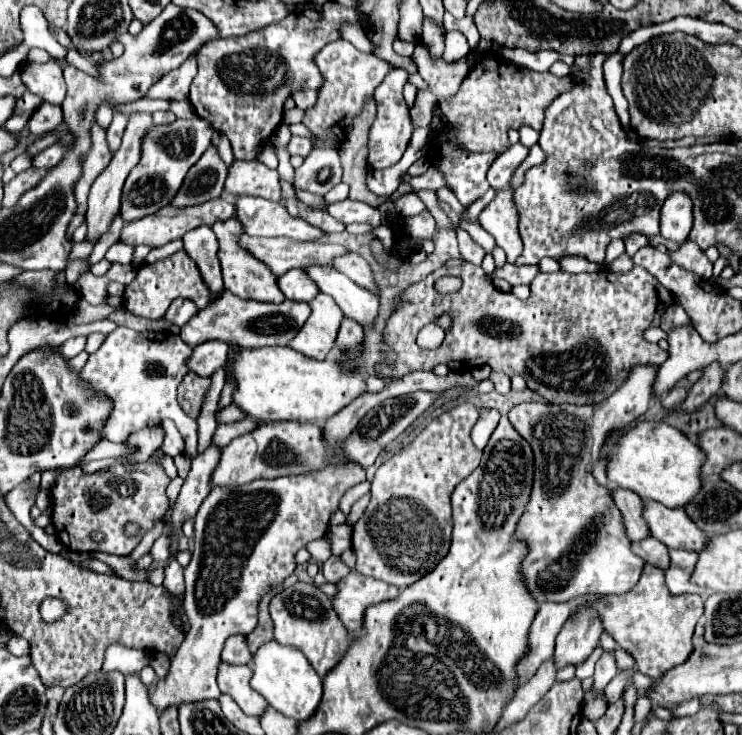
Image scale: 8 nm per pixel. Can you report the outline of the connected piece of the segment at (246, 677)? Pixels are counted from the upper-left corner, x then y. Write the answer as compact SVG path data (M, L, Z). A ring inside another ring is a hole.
M220 664L220 670L218 670L218 686L220 686L222 694L230 694L234 698L234 702L248 716L260 718L266 712L268 702L266 702L266 698L262 698L250 686L250 678L252 678L252 668L250 666Z

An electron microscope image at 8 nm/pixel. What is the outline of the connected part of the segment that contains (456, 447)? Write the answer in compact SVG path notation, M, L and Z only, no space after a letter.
M464 402L454 406L452 410L440 414L432 420L410 444L406 444L400 452L396 452L390 460L386 460L372 480L372 500L368 510L356 522L356 570L394 584L398 588L406 588L432 572L438 562L448 554L450 534L452 534L452 506L450 494L478 464L480 450L470 440L470 430L478 420L478 406Z

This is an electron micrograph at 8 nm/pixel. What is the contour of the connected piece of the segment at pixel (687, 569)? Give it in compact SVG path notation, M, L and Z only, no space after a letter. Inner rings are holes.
M670 550L670 568L664 572L666 586L672 594L704 594L702 588L690 584L690 574L696 568L698 554L690 550Z

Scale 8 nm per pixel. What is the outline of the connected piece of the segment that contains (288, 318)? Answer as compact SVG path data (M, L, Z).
M228 290L218 298L218 302L208 304L192 320L182 326L182 340L196 348L206 340L224 340L238 342L244 348L264 348L264 346L288 346L288 342L298 334L304 322L310 316L310 306L306 302L284 300L280 304L266 304L256 300L244 300Z

